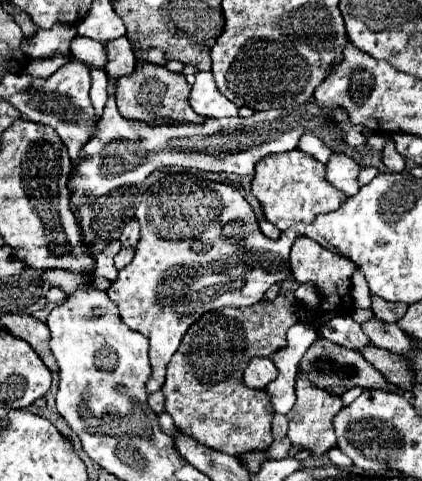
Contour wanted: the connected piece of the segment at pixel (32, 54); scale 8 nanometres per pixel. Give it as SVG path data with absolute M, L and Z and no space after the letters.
M54 25L54 29L36 29L32 37L24 37L22 51L30 59L48 59L60 53L72 59L70 41L76 37L74 25Z

